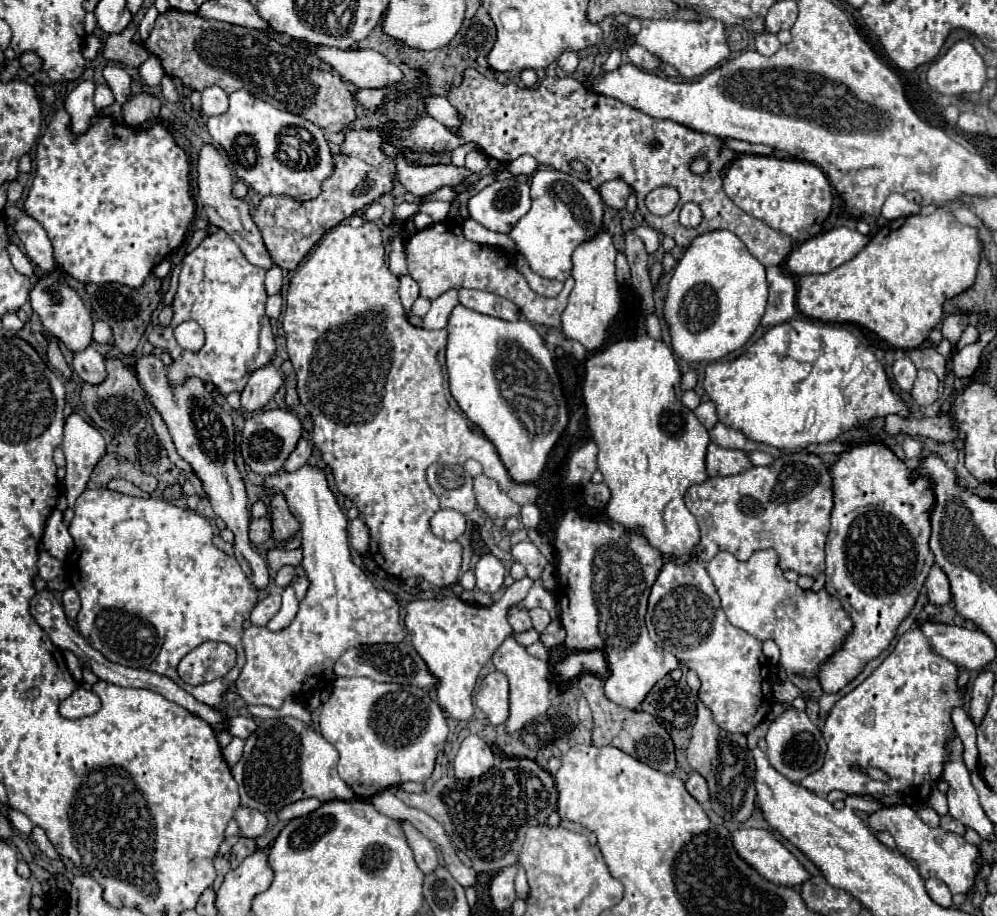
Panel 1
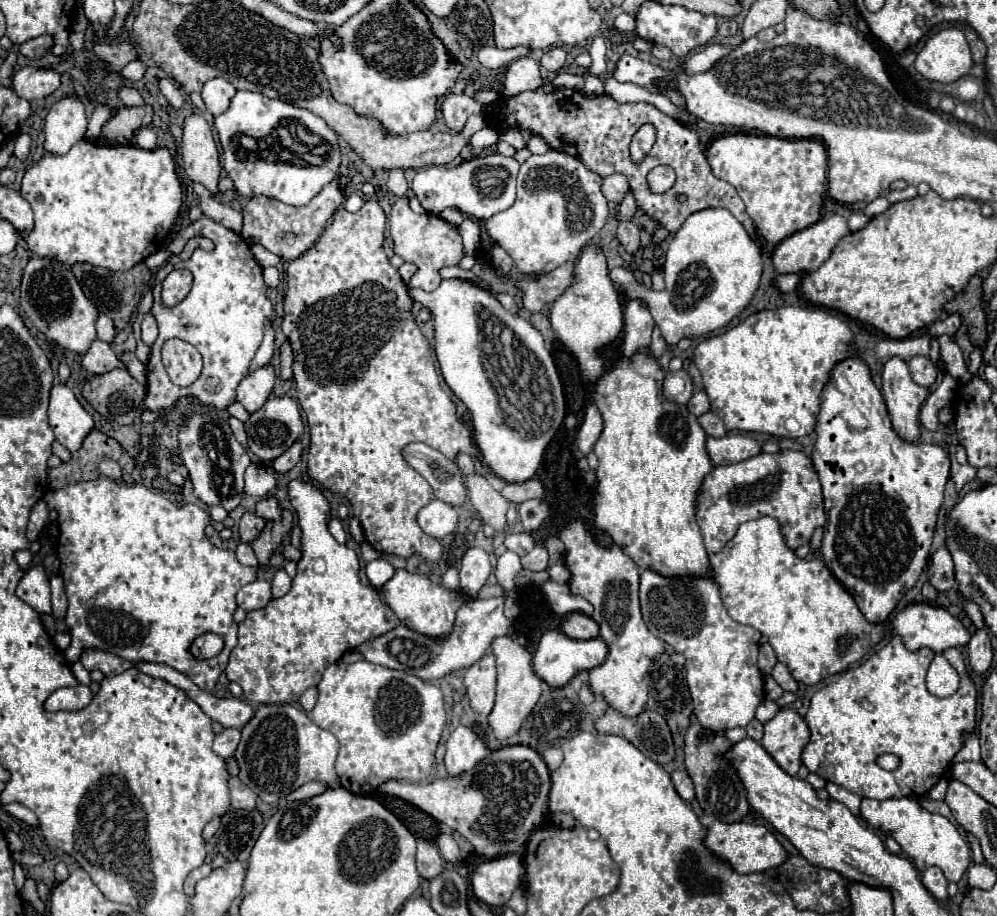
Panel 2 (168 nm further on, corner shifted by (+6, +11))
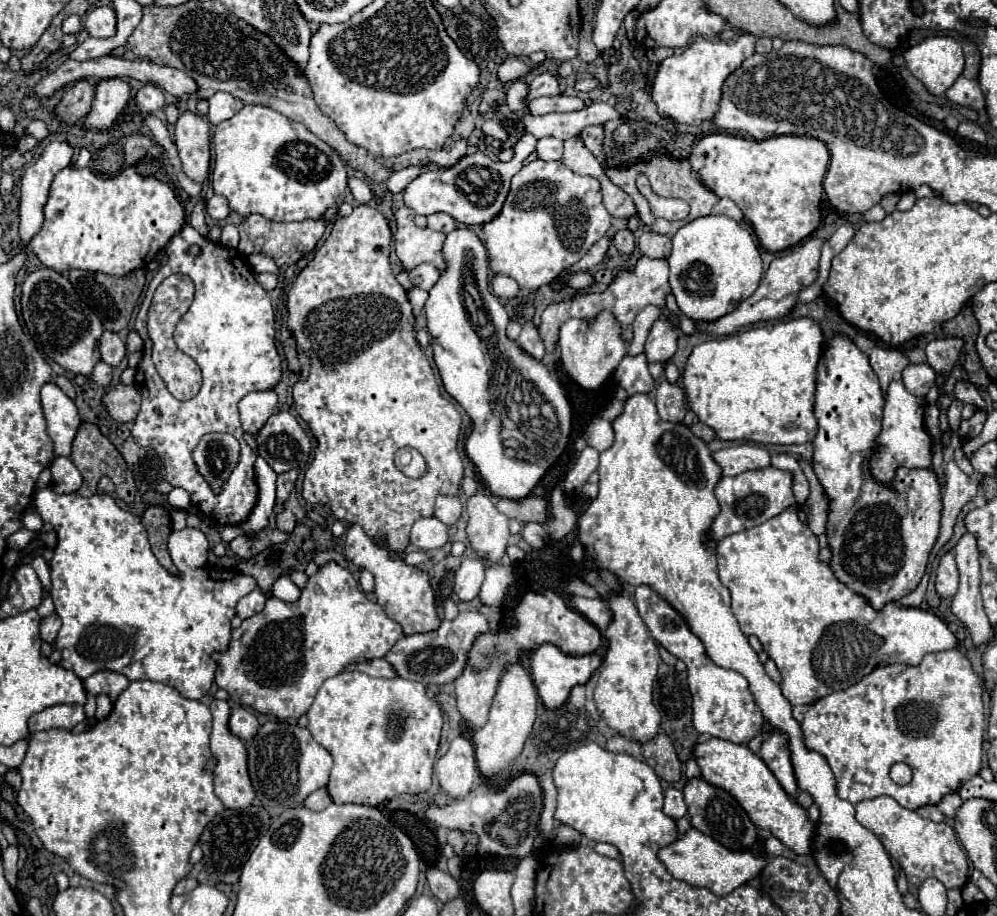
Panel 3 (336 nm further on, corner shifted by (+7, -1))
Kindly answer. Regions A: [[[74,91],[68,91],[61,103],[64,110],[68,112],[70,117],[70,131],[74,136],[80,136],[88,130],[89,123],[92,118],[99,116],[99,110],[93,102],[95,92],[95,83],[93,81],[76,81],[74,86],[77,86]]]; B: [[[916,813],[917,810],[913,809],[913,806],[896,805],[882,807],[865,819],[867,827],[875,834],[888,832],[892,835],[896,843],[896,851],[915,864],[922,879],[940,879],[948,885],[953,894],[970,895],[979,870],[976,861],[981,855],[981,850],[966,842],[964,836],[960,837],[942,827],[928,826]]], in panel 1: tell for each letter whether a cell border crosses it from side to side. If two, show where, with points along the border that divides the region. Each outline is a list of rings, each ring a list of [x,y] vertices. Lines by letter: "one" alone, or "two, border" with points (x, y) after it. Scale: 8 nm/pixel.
A: one
B: one

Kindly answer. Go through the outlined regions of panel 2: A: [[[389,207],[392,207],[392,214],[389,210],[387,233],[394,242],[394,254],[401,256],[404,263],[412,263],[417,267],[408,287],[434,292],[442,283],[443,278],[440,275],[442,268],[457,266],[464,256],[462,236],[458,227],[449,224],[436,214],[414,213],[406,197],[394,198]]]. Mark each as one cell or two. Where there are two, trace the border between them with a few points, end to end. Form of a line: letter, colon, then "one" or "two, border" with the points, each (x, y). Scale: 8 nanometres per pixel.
A: one

